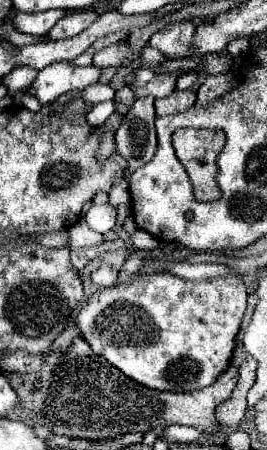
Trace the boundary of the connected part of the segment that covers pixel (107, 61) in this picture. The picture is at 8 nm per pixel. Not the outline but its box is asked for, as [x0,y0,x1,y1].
[92,42,130,68]

